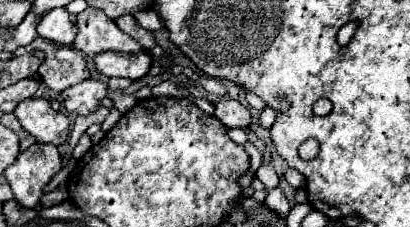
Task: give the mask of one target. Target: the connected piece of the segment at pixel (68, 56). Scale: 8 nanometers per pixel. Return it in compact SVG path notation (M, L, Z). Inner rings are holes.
M38 36L30 45L17 49L17 56L31 52L31 50L42 50L45 52L45 62L39 66L37 74L43 84L47 84L51 90L61 92L73 84L79 84L81 80L89 78L87 64L83 60L83 54L77 54L66 47L58 47L55 44Z

